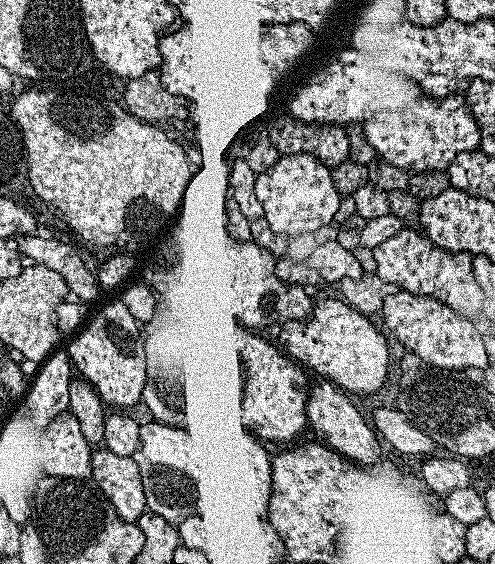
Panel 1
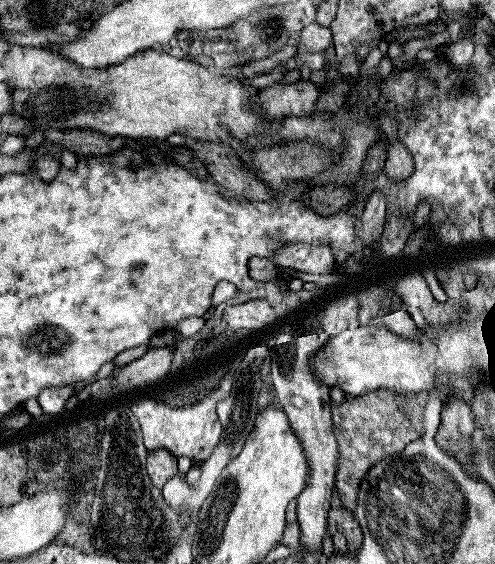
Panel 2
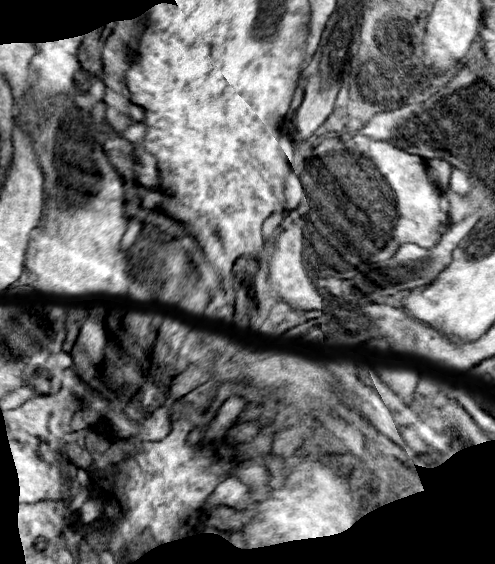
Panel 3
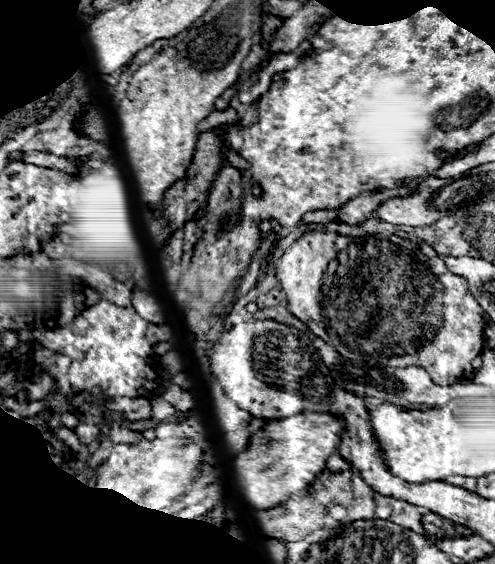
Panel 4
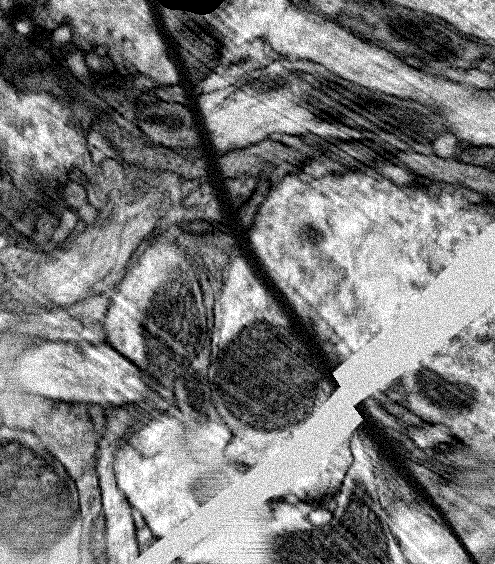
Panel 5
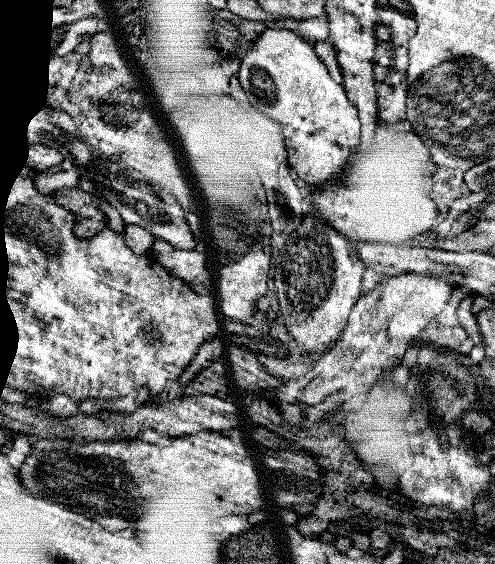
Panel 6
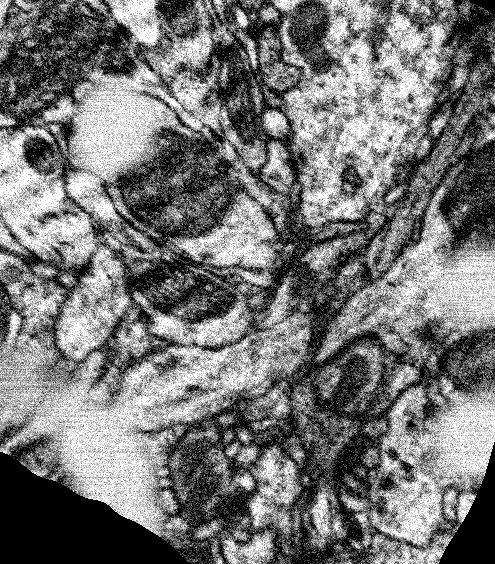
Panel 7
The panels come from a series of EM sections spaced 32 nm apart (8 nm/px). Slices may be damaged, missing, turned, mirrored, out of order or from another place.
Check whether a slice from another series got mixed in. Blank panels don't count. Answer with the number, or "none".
1

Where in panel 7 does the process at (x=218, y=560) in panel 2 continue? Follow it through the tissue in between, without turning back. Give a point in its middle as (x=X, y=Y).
(x=23, y=168)

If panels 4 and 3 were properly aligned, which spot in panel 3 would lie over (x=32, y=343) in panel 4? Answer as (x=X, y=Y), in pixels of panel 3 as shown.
(x=122, y=546)

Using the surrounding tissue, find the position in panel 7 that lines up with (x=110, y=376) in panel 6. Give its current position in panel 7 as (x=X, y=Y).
(x=393, y=158)

